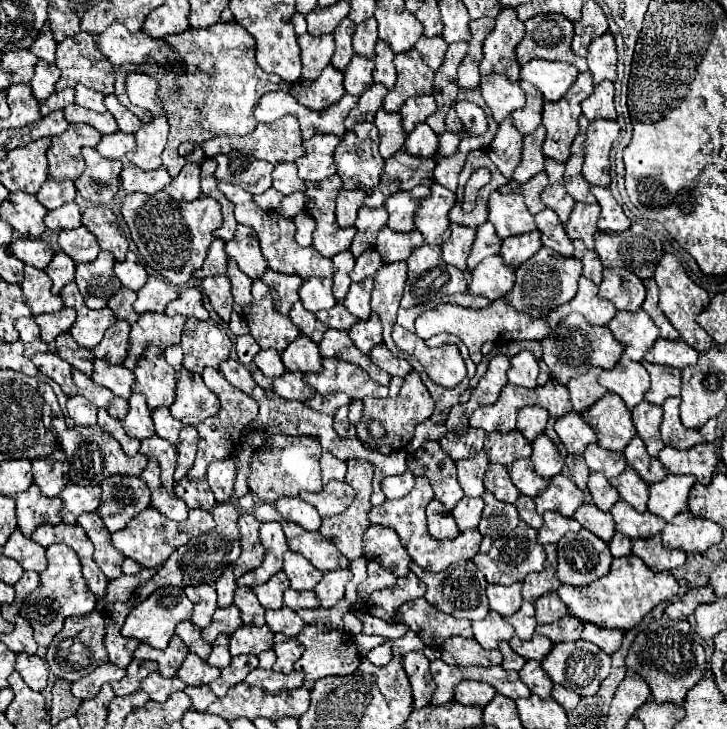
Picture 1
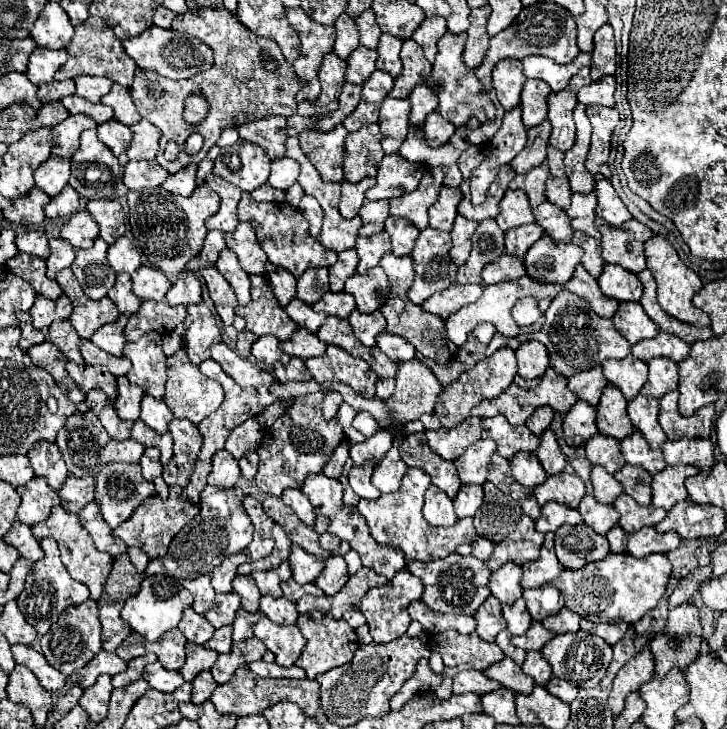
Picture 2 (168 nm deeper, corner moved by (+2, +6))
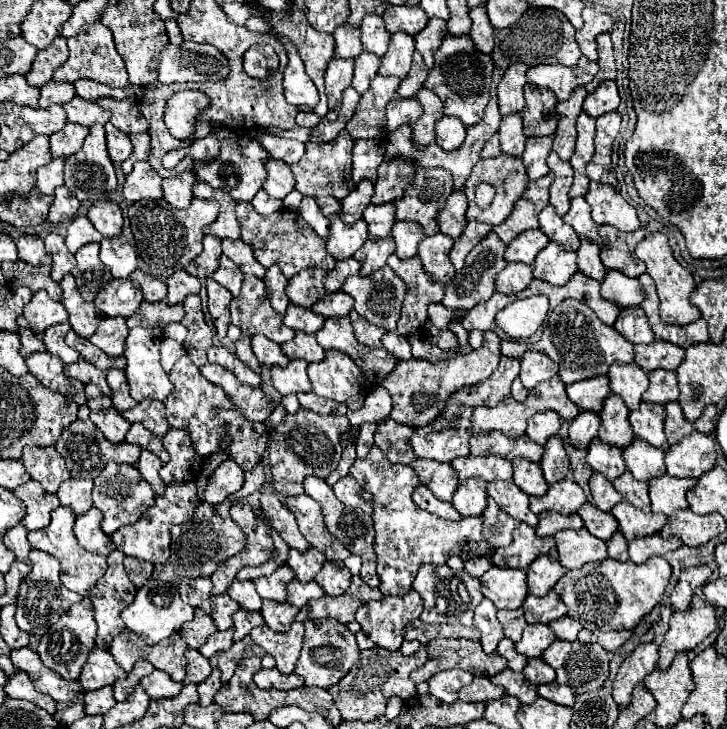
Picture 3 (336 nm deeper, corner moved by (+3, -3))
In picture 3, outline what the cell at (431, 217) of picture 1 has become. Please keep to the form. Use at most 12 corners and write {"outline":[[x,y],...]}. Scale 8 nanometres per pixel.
{"outline":[[453,192],[437,214],[439,232],[457,240],[467,198]]}

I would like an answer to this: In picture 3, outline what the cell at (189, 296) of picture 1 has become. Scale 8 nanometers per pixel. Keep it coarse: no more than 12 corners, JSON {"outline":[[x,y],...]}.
{"outline":[[185,270],[167,280],[169,306],[199,294],[199,280]]}

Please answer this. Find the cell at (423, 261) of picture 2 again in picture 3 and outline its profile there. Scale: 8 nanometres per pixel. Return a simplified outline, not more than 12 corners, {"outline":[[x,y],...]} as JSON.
{"outline":[[441,232],[423,238],[417,254],[425,274],[447,286],[455,276],[453,240]]}

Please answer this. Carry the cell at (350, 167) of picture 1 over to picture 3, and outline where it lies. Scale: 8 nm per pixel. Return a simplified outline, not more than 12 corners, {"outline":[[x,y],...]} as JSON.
{"outline":[[357,140],[351,178],[375,182],[385,156],[383,140]]}

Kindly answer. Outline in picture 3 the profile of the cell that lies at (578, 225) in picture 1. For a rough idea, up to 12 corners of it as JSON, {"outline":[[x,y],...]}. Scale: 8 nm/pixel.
{"outline":[[573,198],[563,216],[581,238],[601,248],[597,224],[585,198]]}

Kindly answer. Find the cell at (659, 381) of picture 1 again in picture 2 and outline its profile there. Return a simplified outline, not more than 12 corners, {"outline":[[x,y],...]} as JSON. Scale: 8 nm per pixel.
{"outline":[[656,357],[640,391],[660,399],[678,389],[678,365]]}

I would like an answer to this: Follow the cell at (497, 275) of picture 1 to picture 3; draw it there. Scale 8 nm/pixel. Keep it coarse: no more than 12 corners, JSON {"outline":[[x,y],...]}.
{"outline":[[509,262],[495,276],[495,290],[517,294],[533,280],[533,268]]}

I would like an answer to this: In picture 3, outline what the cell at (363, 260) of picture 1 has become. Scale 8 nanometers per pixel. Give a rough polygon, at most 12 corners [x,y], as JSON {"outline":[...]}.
{"outline":[[393,238],[367,240],[353,258],[361,276],[383,268],[395,252]]}

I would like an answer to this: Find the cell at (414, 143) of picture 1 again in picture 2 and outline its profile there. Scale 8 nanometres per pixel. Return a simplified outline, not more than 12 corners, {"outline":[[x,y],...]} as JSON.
{"outline":[[432,111],[422,127],[430,147],[444,145],[456,127]]}

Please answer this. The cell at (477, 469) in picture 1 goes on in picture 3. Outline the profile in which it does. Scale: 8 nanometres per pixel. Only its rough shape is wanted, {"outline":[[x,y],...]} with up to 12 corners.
{"outline":[[493,454],[457,458],[459,482],[509,480],[511,460]]}

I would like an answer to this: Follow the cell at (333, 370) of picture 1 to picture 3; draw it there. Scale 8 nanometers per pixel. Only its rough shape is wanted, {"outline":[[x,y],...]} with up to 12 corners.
{"outline":[[345,352],[307,374],[317,396],[363,408],[369,382]]}

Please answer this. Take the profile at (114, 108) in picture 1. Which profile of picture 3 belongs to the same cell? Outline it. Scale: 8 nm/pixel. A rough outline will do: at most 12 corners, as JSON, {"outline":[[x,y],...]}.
{"outline":[[131,98],[97,100],[111,110],[111,124],[125,134],[147,132],[149,124]]}

